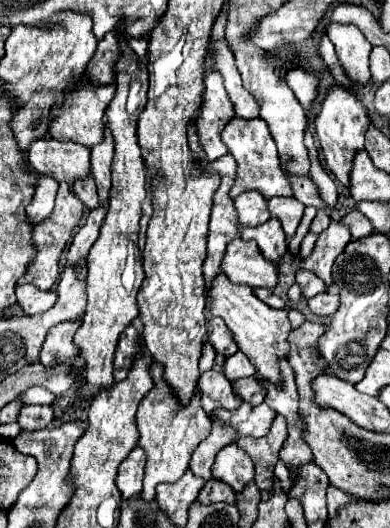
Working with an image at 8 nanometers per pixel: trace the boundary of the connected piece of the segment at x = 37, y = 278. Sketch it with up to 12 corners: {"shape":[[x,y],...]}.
{"shape":[[69,182],[33,230],[37,256],[23,282],[51,290],[59,258],[83,216]]}

